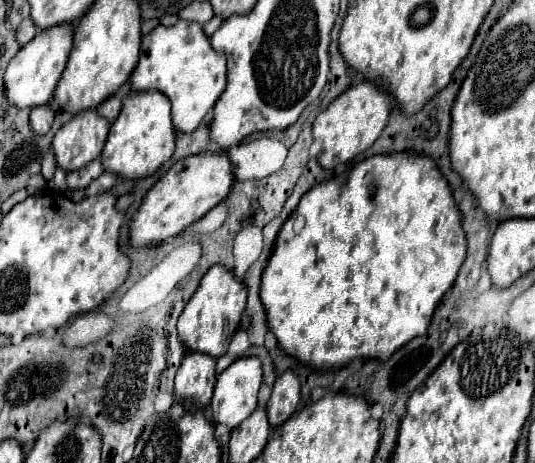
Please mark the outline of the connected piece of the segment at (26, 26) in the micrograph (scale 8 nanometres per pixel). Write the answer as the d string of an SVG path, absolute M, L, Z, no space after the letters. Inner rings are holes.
M25 18L25 20L19 24L19 28L17 28L17 40L19 40L21 46L25 46L35 34L37 34L37 26L33 24L31 18Z

